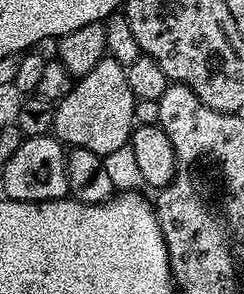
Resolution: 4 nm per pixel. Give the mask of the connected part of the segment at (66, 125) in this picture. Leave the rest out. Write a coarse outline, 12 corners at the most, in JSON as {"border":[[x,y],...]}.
{"border":[[103,57],[56,105],[52,133],[102,158],[131,142],[137,100]]}

